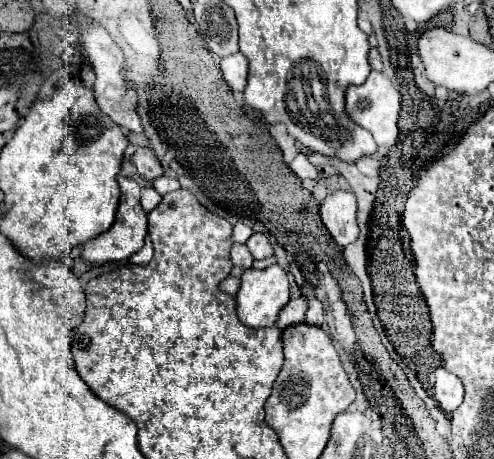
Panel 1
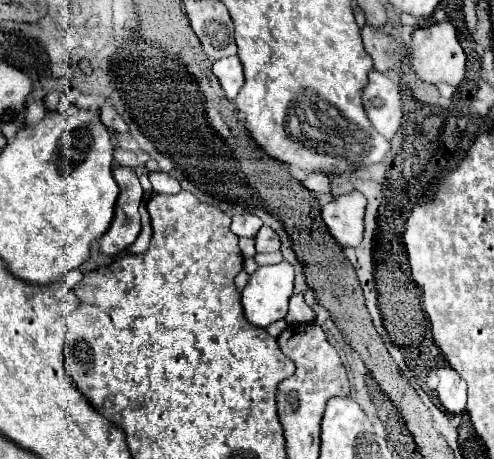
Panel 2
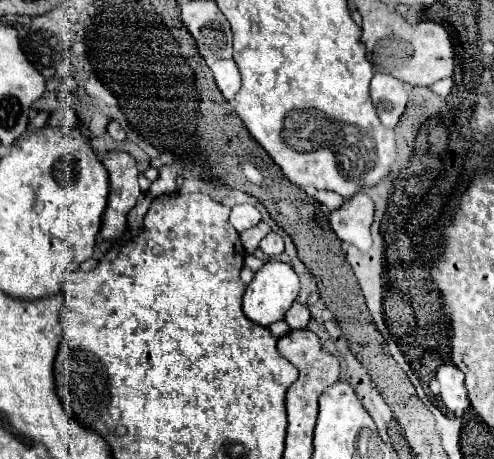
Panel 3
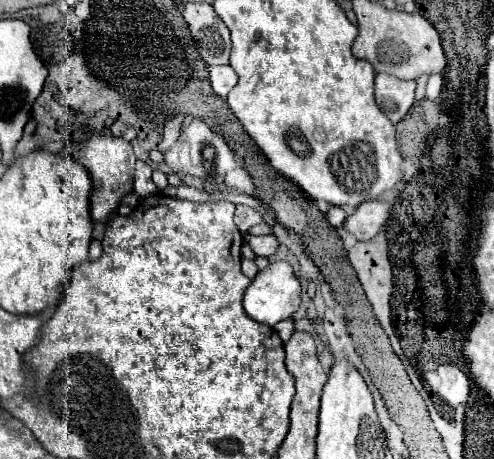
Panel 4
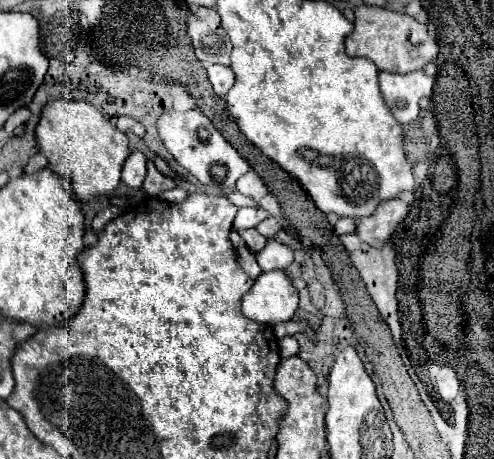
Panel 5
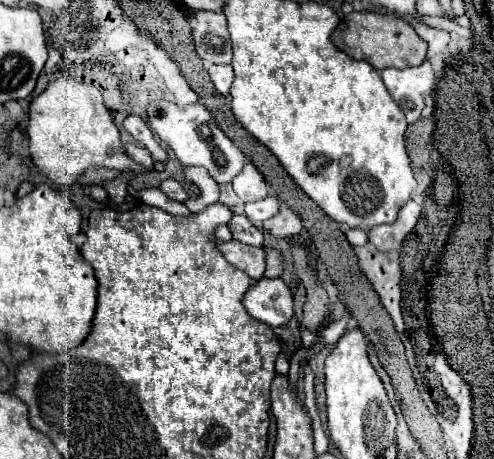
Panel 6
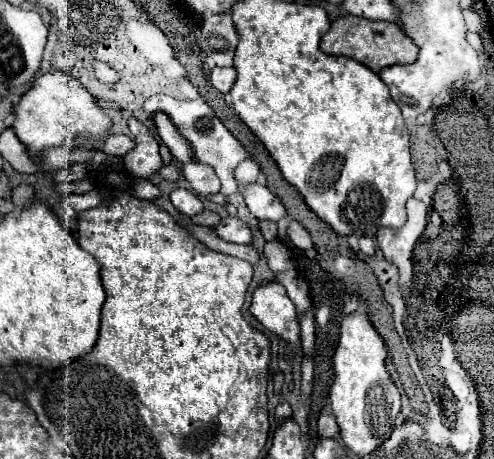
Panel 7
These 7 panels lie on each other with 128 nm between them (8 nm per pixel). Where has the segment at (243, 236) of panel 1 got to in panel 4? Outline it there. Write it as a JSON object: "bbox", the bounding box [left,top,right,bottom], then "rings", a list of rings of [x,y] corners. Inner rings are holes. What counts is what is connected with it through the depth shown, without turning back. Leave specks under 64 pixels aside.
{"bbox":[234,206,262,234],"rings":[[[236,206],[234,222],[236,222],[238,230],[240,230],[242,234],[246,234],[252,226],[256,226],[256,224],[260,224],[260,222],[262,222],[262,216],[260,216],[256,210],[248,208],[248,206]]]}

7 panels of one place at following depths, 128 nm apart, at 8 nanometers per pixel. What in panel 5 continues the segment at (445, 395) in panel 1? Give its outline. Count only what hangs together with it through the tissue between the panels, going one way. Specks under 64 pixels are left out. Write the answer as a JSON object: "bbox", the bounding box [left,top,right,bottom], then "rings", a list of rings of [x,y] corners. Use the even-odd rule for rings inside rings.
{"bbox":[430,366,460,401],"rings":[[[430,366],[434,368],[436,376],[436,390],[445,401],[453,400],[460,390],[460,380],[456,378],[456,372],[448,366]]]}

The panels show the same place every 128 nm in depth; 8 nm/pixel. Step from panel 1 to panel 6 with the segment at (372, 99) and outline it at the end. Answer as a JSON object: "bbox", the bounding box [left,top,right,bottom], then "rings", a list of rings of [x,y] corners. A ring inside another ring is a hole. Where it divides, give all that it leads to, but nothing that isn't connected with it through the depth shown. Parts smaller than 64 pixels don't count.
{"bbox":[380,64,436,124],"rings":[[[420,64],[416,68],[386,68],[380,72],[386,88],[390,90],[394,102],[406,114],[408,124],[420,118],[426,96],[436,86],[436,76],[430,64]]]}

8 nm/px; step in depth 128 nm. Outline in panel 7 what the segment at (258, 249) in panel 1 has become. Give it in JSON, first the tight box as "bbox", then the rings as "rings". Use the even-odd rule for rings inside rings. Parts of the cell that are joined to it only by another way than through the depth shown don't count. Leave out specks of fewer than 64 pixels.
{"bbox":[212,218,252,244],"rings":[[[224,218],[220,220],[216,226],[212,226],[214,234],[226,242],[234,242],[234,244],[250,244],[252,240],[252,232],[250,228],[240,220],[240,218]]]}

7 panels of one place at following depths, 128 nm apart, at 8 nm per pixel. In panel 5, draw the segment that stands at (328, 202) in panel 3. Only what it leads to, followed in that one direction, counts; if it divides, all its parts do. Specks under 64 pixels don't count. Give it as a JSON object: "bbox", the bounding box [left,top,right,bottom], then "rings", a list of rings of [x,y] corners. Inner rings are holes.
{"bbox":[334,218,356,236],"rings":[[[340,218],[336,222],[336,226],[334,226],[334,232],[338,236],[342,236],[342,234],[354,234],[356,232],[356,220],[354,218]]]}

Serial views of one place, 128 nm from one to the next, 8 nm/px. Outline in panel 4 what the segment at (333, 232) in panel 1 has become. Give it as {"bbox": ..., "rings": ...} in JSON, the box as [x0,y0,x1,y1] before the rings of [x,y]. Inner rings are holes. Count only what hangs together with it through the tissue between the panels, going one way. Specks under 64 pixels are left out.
{"bbox":[344,200,392,242],"rings":[[[382,200],[364,202],[356,208],[356,212],[352,216],[348,216],[348,220],[344,222],[344,228],[350,234],[354,234],[358,240],[368,242],[388,222],[390,210],[392,210],[390,202],[382,202]]]}

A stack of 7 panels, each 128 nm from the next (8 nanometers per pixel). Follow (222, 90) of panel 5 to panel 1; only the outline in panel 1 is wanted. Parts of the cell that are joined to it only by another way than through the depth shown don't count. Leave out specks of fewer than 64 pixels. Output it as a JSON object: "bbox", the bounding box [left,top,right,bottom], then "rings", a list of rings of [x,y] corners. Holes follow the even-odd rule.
{"bbox":[220,54,248,90],"rings":[[[232,54],[228,58],[222,58],[220,60],[220,70],[222,70],[222,76],[228,84],[230,90],[244,90],[244,84],[246,84],[246,76],[248,76],[248,60],[244,60],[244,54]]]}

